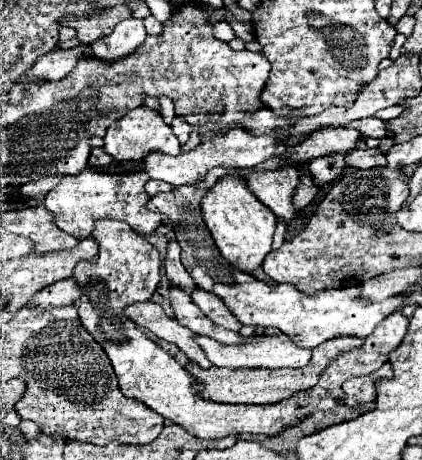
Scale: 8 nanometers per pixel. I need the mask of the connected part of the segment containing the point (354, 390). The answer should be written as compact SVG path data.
M386 362L380 370L376 370L372 374L350 378L344 384L344 394L346 394L344 404L354 408L354 406L360 406L360 404L366 404L366 402L374 402L376 400L376 384L374 382L378 378L390 378L390 376L392 376L392 366Z

